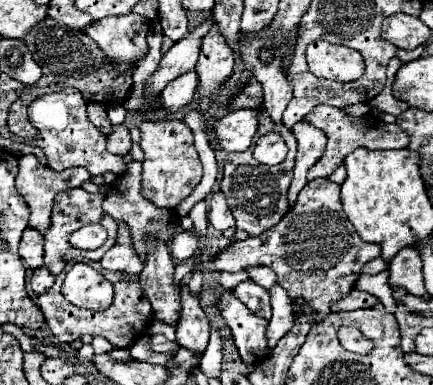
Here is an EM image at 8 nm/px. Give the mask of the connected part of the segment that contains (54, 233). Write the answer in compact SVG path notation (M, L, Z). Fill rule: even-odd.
M74 188L72 192L64 192L62 196L56 198L56 204L54 204L54 210L52 210L52 224L50 228L44 232L44 264L46 268L58 276L64 266L78 258L78 256L84 256L88 260L100 260L104 256L104 248L98 248L96 252L90 252L90 250L76 250L74 246L70 246L70 234L76 232L78 228L86 226L86 224L102 224L106 226L108 230L108 240L106 240L106 250L116 242L116 230L118 230L118 222L112 220L112 216L108 216L104 210L102 210L102 202L104 202L104 194L102 192L96 192L96 194L90 194L82 188Z

